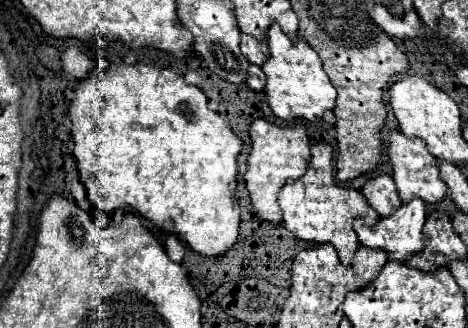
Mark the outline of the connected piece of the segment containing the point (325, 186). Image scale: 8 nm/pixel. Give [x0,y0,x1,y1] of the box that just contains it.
[278,143,378,263]

